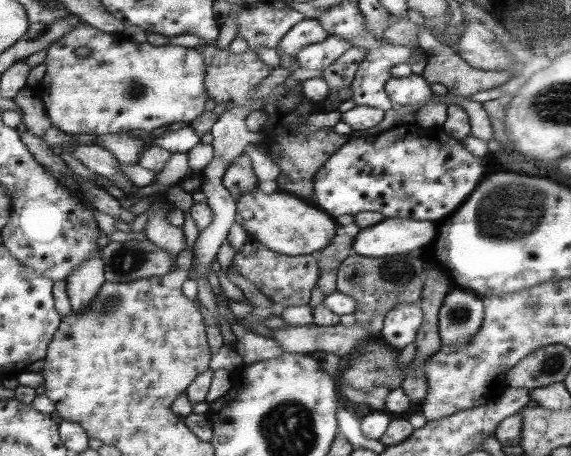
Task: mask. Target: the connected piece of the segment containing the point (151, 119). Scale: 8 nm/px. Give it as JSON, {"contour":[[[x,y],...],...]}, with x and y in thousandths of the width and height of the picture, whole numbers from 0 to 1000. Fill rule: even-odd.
{"contour":[[[138,48],[81,110],[81,156],[61,191],[63,208],[72,217],[89,276],[114,294],[201,294],[240,283],[261,289],[301,268],[329,272],[350,254],[364,217],[357,123],[342,107],[296,96],[261,101],[257,90],[235,96],[222,92],[214,75],[177,70]],[[137,101],[156,105],[156,118],[133,123],[128,112]]]}

